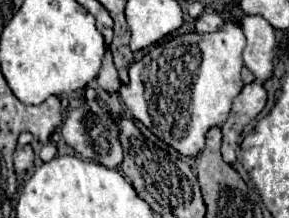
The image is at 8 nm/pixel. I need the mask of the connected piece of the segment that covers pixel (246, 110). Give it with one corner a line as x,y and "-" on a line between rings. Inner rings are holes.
257,82
247,84
241,90
241,94
235,98
233,108
231,108
233,114
221,126
221,132
223,132
221,154
223,154
223,160
227,160
227,164
235,164
237,160
235,152
241,144
241,132
265,108
265,102
267,102
267,92

